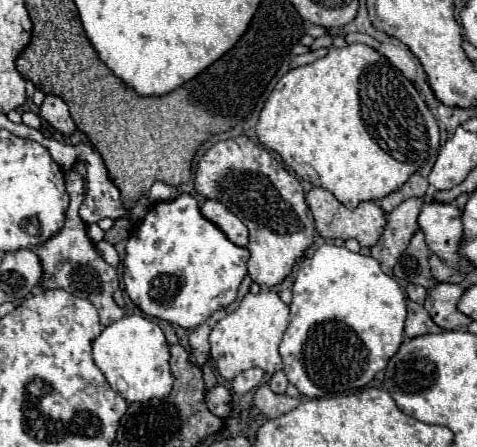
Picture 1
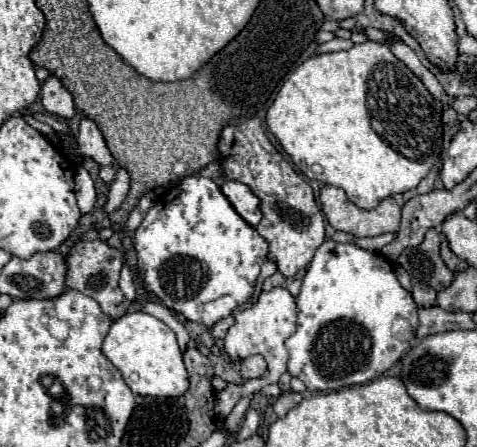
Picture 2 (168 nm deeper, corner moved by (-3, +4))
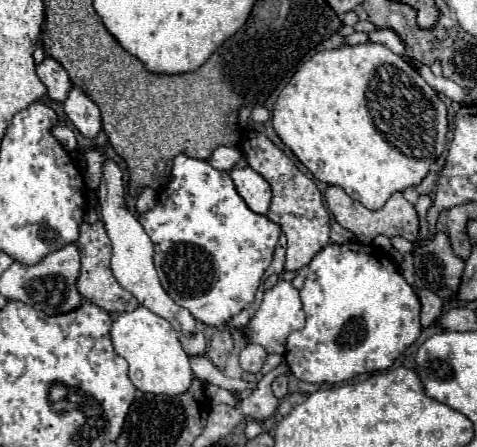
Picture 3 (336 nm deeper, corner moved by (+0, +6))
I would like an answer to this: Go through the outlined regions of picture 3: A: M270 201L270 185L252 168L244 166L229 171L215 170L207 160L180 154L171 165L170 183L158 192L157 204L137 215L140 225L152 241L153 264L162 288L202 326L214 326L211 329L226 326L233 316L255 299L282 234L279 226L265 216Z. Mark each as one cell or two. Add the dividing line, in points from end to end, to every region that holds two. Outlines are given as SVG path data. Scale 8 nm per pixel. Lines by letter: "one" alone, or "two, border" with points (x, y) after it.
A: two, border (229, 171), (229, 177), (239, 197), (252, 211), (264, 215)

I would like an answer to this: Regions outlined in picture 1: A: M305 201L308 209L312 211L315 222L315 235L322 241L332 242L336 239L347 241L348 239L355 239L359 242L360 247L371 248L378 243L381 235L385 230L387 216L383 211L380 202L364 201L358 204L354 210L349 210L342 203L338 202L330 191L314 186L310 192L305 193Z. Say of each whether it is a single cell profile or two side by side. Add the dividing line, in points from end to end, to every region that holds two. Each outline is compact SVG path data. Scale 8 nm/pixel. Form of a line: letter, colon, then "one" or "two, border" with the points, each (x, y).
A: one

